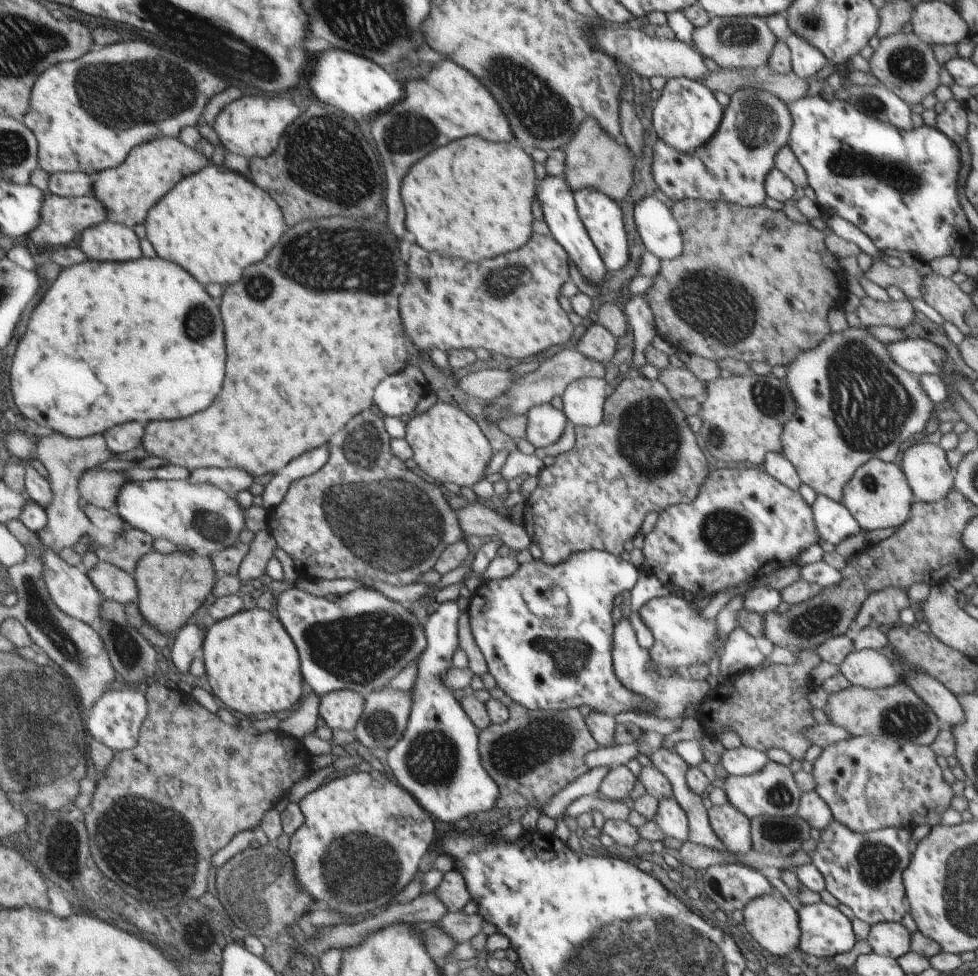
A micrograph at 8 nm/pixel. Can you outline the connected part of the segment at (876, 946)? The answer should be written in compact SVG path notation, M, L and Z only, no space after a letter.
M877 923L871 926L867 941L874 953L897 960L910 952L912 934L900 923Z

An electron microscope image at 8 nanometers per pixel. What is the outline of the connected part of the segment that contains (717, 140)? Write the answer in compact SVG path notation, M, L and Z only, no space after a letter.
M759 87L753 93L732 94L730 104L725 108L724 114L719 124L719 129L715 132L710 142L706 146L696 148L692 154L682 154L676 148L668 146L660 138L653 146L653 178L659 189L672 200L680 202L684 199L698 199L705 201L720 201L736 203L738 206L753 207L764 205L764 200L768 197L764 190L764 180L768 172L775 167L775 154L787 144L792 128L792 116L788 106L776 98L772 92Z

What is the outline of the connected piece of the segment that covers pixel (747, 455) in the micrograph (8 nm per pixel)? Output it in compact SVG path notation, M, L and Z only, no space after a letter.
M723 372L716 380L706 384L706 398L701 402L701 410L697 414L702 419L702 450L708 450L718 459L718 463L751 462L752 464L765 464L769 453L781 453L781 434L783 426L794 416L796 404L792 398L790 388L786 383L778 380L774 374L761 376L751 373L747 376L735 376Z

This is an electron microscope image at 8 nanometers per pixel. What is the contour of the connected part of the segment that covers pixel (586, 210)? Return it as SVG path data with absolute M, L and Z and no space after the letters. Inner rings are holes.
M580 188L573 192L580 220L588 231L607 270L618 270L628 263L628 240L624 228L622 210L616 200L594 188Z

